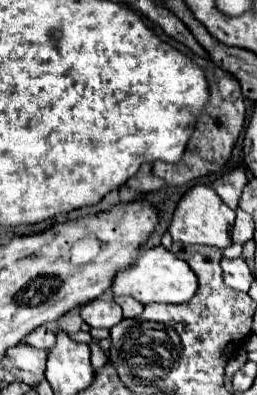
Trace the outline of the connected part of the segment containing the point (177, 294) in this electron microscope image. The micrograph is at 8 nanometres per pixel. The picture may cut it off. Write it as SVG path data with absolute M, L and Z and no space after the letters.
M162 245L142 249L134 265L130 265L130 269L122 269L112 283L114 295L130 295L142 301L144 305L148 303L170 303L170 305L186 303L196 295L196 291L198 291L198 279L194 271L188 267L186 261L178 259L172 251L164 249Z

